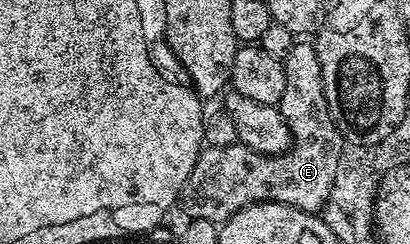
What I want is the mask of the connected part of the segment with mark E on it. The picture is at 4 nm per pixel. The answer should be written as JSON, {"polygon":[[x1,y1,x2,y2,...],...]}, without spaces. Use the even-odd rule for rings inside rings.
{"polygon":[[301,39,293,44,291,55,287,55,284,60,287,87,283,91,279,108,283,119,287,119,287,127,293,133,293,148,287,153,268,157,238,143,231,147,202,148,195,159,195,167,191,167,191,175,187,175,187,189,181,189,179,201,197,201,197,213,207,213,207,223,224,223,240,209,264,201,283,203,304,213,316,214,320,214,329,204,333,196,335,171,343,152,343,138,329,114,327,95,323,91,323,67,319,67,316,44,309,42,308,45,305,41,308,40]]}

